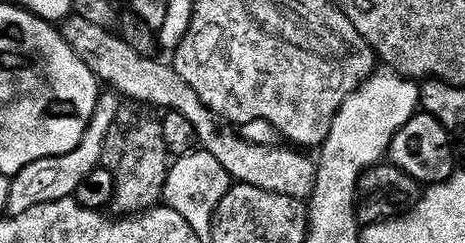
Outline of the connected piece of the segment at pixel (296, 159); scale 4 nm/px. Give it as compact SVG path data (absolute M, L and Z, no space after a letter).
M70 16L60 23L59 29L67 44L71 44L71 48L79 56L79 60L83 60L83 64L87 64L87 68L91 68L91 72L106 87L112 88L126 99L129 97L137 102L146 102L149 106L162 106L162 111L165 112L182 113L198 133L200 145L223 164L228 177L234 183L263 188L263 192L275 192L279 196L302 200L313 197L317 164L312 157L309 159L305 155L308 153L285 144L264 146L261 142L248 142L247 139L232 134L237 132L222 125L213 110L199 98L199 92L195 92L195 88L191 88L191 84L187 84L187 80L179 76L172 64L165 63L164 66L157 62L156 57L148 58L135 52L131 44L121 39L120 33L110 28L99 28L99 24L91 24L91 20Z

